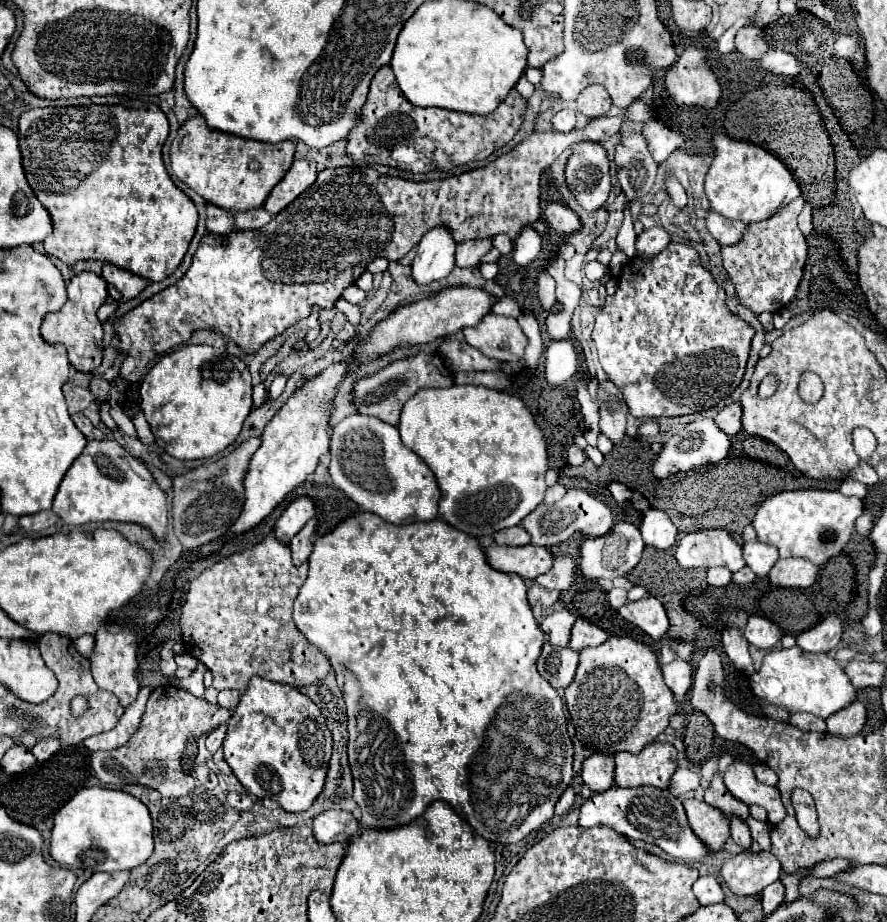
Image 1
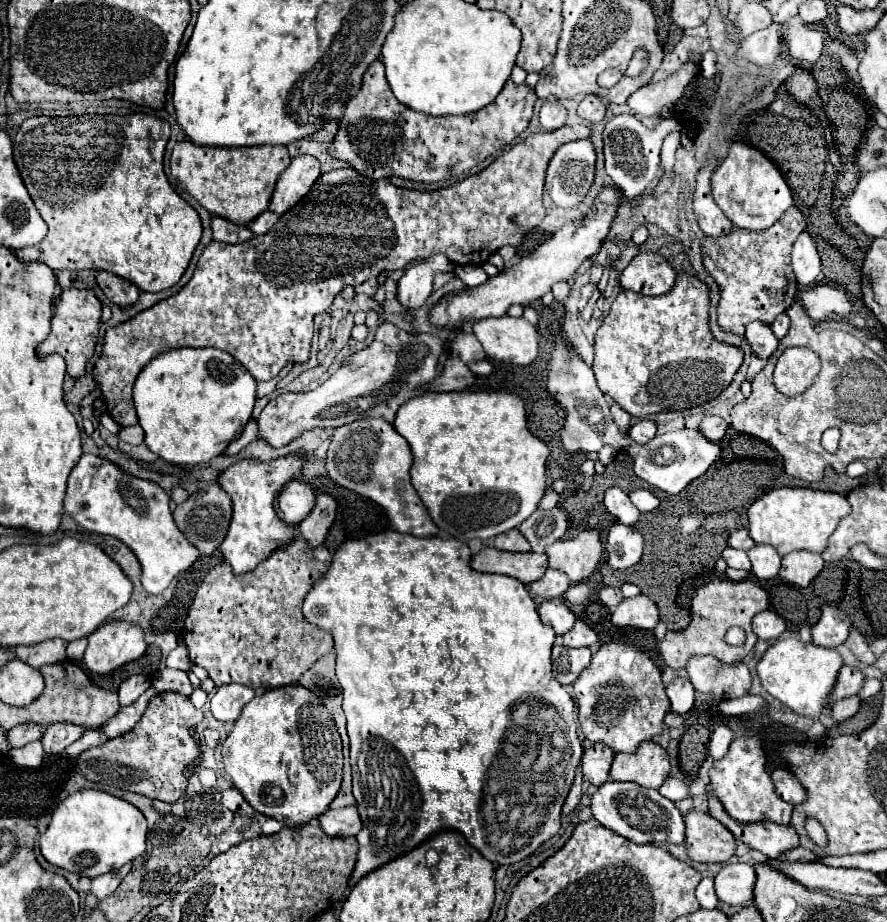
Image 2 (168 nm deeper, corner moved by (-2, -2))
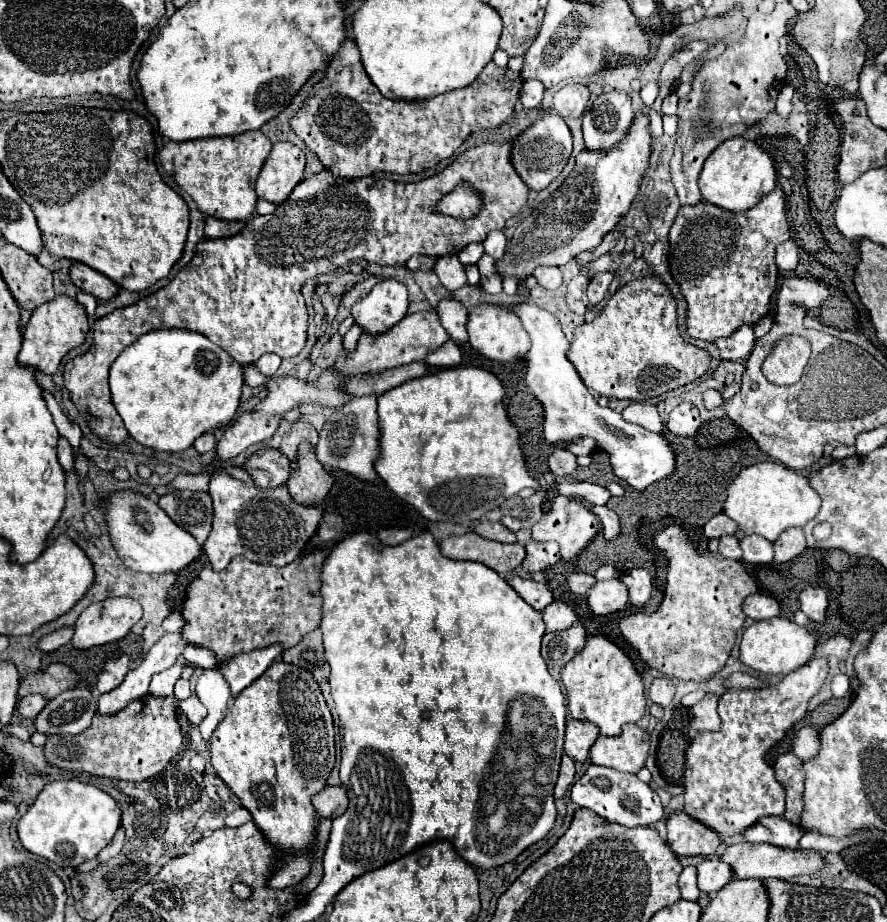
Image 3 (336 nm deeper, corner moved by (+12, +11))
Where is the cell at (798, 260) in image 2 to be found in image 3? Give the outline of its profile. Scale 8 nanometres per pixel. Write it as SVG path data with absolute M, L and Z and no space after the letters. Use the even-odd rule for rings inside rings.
M786 240L780 244L776 252L776 264L780 270L796 270L798 266L798 248L794 240Z

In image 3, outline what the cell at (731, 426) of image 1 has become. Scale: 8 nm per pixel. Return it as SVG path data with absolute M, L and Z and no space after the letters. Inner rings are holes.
M682 402L676 406L666 422L666 428L678 436L694 436L700 426L700 412L694 404Z

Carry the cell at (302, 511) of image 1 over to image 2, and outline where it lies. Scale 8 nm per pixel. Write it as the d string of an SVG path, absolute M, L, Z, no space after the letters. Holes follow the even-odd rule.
M290 481L278 497L278 509L282 513L282 521L288 525L300 525L316 505L316 495L308 483Z

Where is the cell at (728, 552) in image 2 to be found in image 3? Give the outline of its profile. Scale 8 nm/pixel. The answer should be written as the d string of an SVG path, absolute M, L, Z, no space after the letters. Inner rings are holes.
M722 536L720 538L720 552L722 552L722 556L732 558L732 560L742 558L742 550L740 550L740 544L738 544L736 536Z

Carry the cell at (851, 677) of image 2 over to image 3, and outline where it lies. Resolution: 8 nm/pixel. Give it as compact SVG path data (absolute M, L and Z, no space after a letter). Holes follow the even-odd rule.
M814 658L766 690L724 692L718 702L722 726L716 732L698 732L686 750L684 812L724 838L742 834L764 816L784 816L786 792L764 756L806 716L808 702L826 676L828 662Z

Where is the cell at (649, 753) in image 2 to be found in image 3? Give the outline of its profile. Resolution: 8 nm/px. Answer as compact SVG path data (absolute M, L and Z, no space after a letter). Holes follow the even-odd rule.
M626 724L620 736L598 736L590 748L590 760L596 766L610 766L620 772L636 774L648 758L650 734L636 724Z

